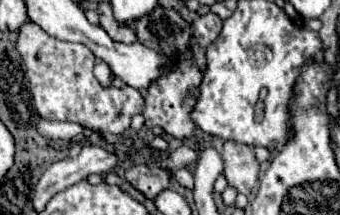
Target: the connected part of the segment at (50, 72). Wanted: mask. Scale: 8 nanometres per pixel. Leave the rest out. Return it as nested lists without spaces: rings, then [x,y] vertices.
[[[27,21],[19,29],[17,51],[25,63],[25,75],[29,79],[33,105],[43,119],[73,121],[99,133],[119,135],[131,127],[131,117],[141,113],[145,107],[145,99],[137,89],[129,85],[121,89],[103,87],[95,79],[95,55],[83,43],[59,41],[47,35],[39,25]]]

